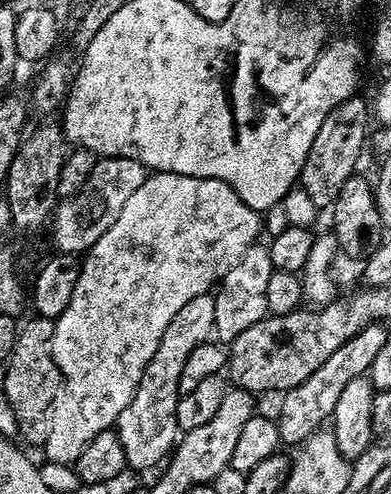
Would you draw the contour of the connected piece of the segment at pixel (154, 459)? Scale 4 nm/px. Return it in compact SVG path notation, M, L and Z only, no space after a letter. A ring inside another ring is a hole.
M211 293L194 296L194 300L188 301L179 310L178 316L170 320L166 332L162 332L158 352L154 352L150 364L146 364L130 404L122 408L114 429L122 440L122 452L126 452L126 463L131 469L132 466L136 470L148 470L156 465L159 467L171 455L178 441L176 409L181 395L179 377L191 353L213 337L215 303L216 299Z

